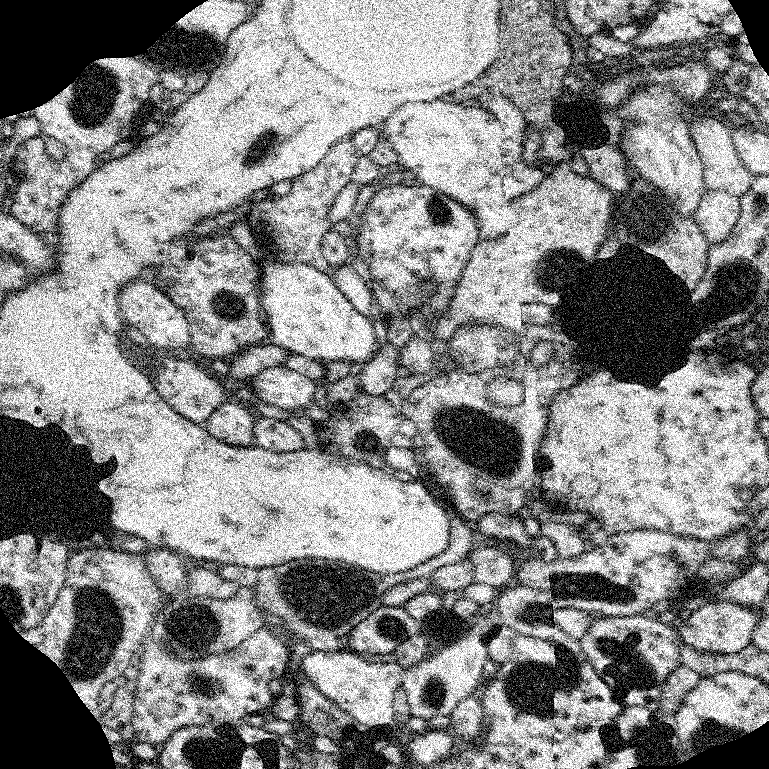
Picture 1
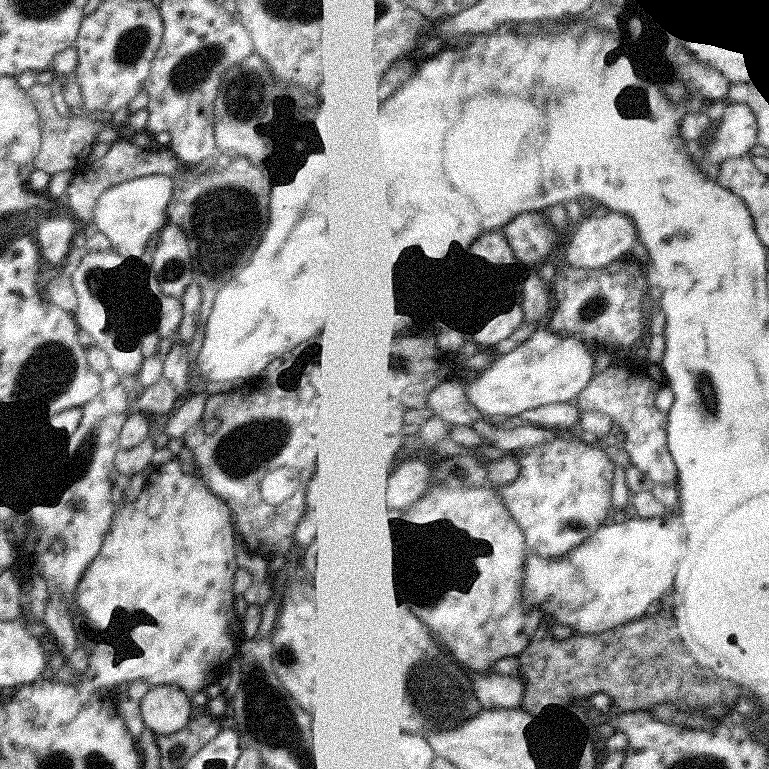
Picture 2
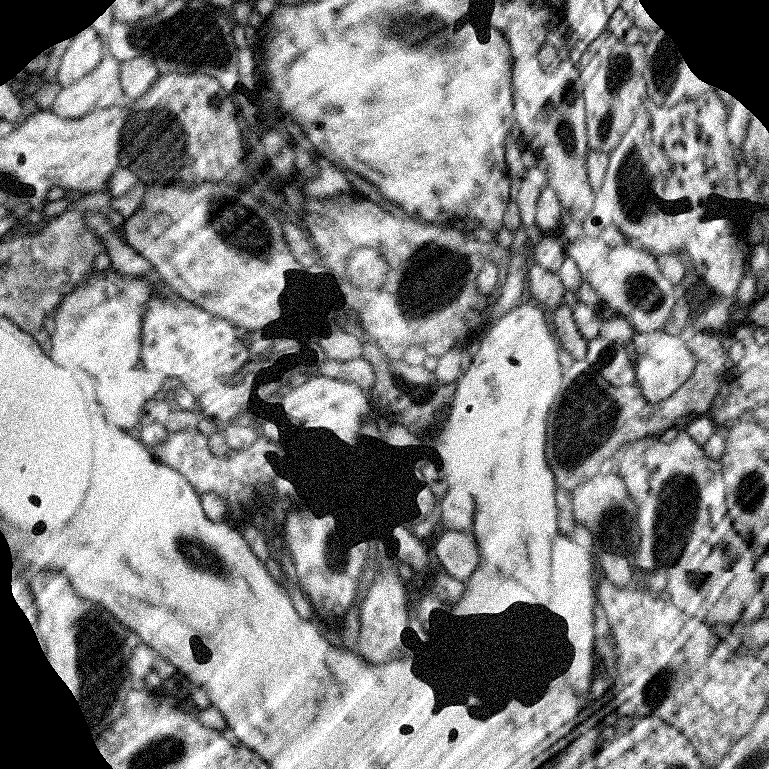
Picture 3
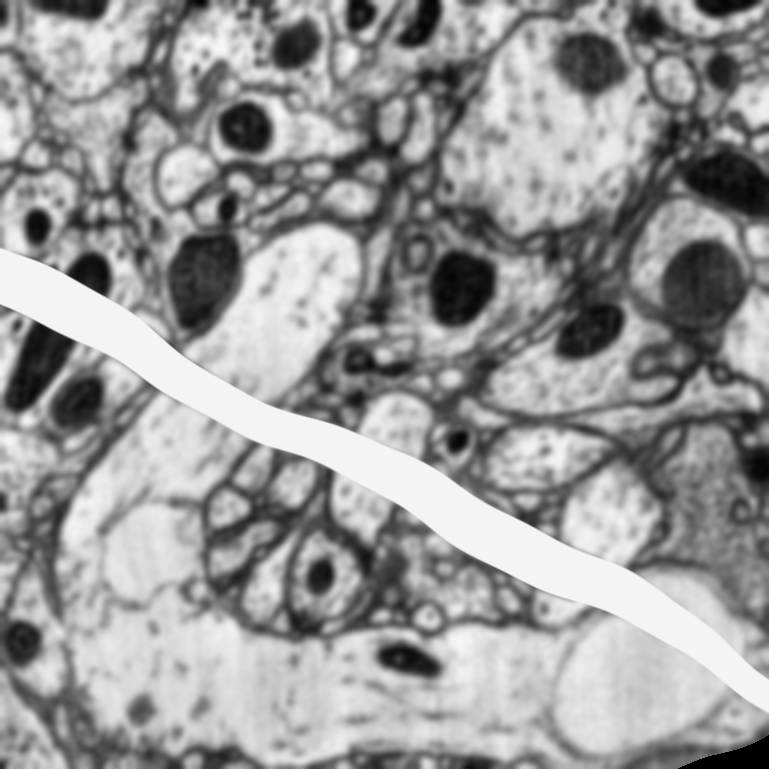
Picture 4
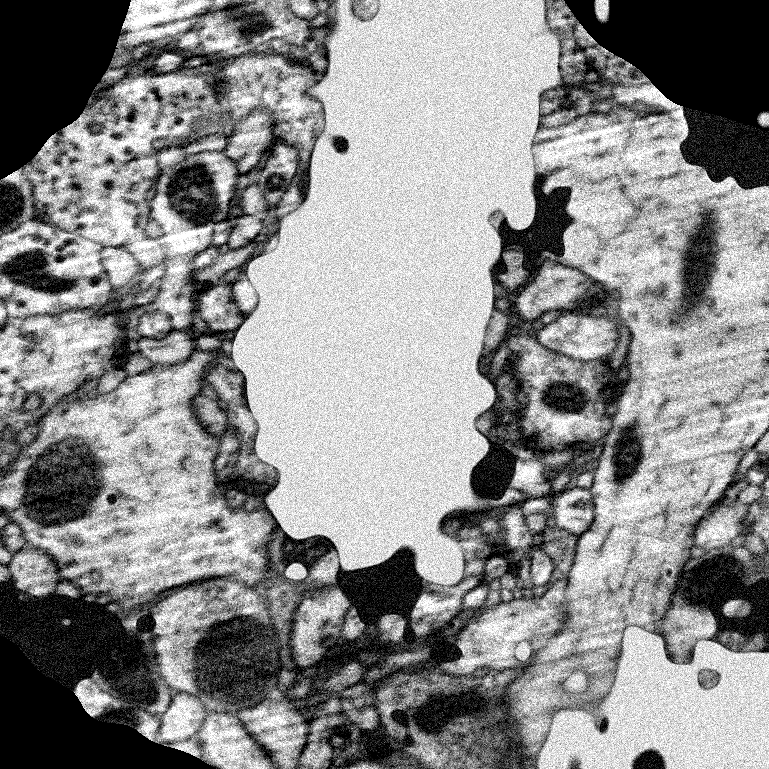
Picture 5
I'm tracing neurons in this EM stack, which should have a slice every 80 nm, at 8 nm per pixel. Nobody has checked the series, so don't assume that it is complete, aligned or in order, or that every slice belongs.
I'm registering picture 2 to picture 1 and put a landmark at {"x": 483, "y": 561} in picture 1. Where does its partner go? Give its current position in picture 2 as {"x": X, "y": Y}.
{"x": 171, "y": 388}

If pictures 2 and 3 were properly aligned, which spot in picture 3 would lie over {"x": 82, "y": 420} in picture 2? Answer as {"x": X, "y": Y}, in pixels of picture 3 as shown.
{"x": 589, "y": 178}

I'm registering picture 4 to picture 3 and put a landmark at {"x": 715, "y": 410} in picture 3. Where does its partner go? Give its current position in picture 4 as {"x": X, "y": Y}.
{"x": 114, "y": 181}

